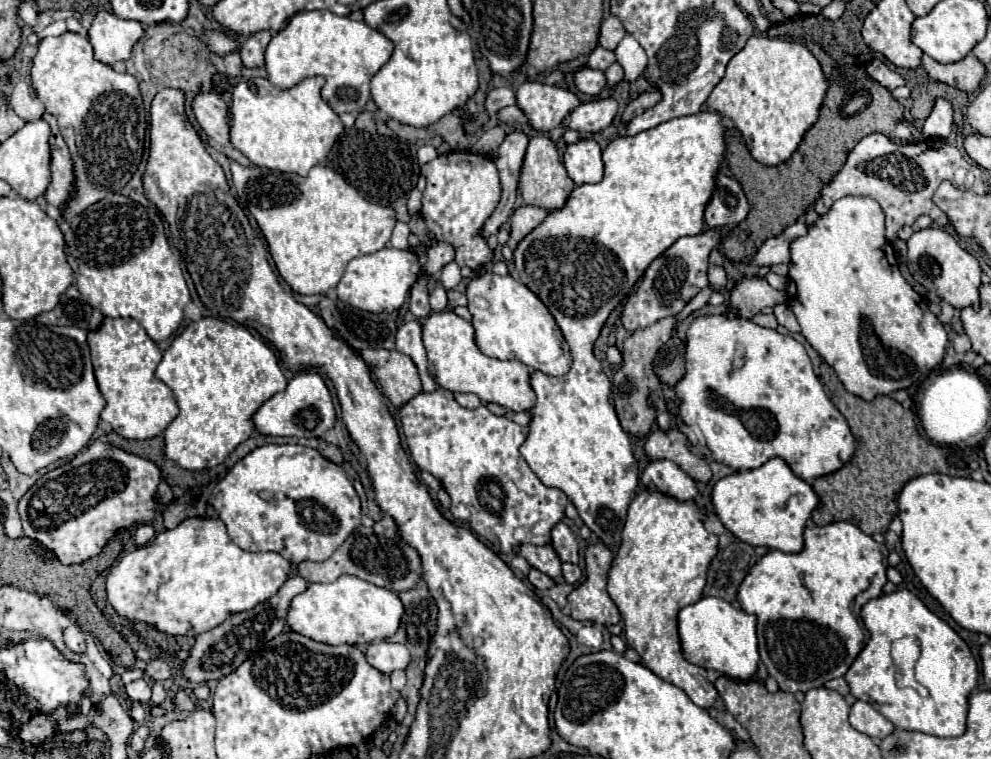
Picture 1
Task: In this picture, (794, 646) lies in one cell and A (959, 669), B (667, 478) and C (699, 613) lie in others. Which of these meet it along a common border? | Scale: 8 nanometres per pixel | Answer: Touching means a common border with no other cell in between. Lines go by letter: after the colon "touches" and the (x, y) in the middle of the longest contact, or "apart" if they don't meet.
A: touches (862, 648)
B: apart
C: touches (756, 628)

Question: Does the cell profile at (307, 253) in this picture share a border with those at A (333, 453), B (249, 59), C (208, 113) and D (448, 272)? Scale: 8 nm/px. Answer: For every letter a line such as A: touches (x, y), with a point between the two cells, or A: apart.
A: apart
B: apart
C: touches (245, 166)
D: apart

